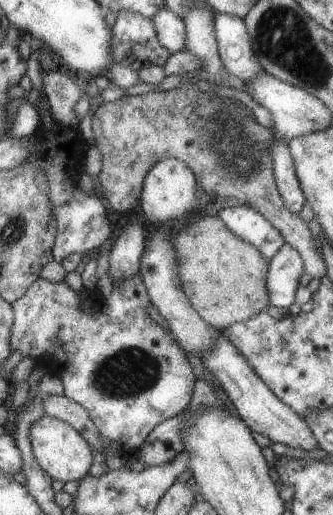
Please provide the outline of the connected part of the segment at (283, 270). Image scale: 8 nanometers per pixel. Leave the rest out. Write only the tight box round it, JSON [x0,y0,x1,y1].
[266,242,303,309]

